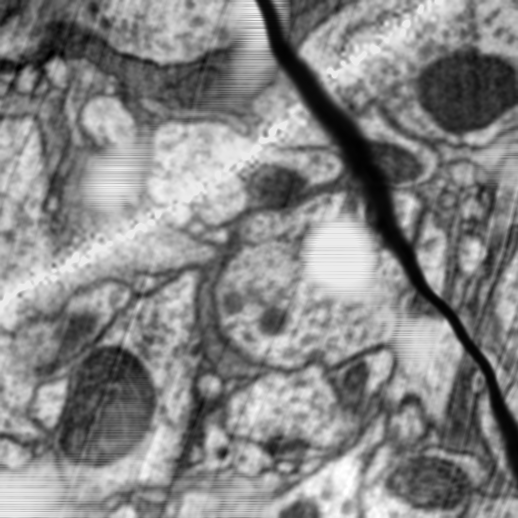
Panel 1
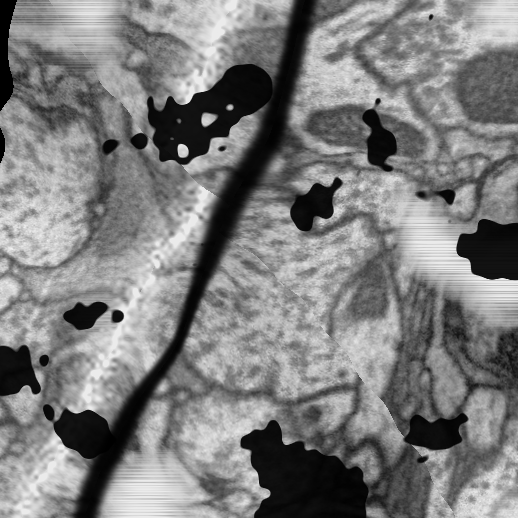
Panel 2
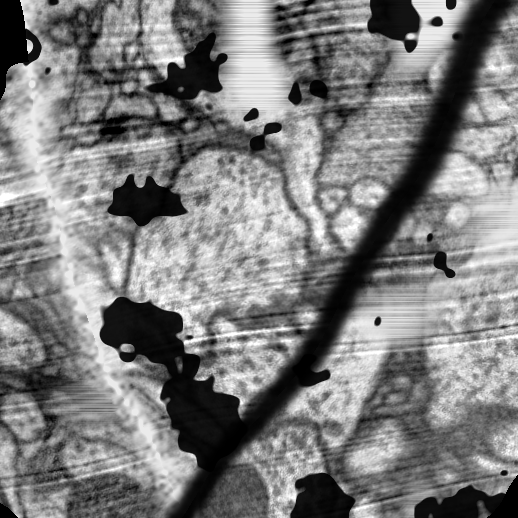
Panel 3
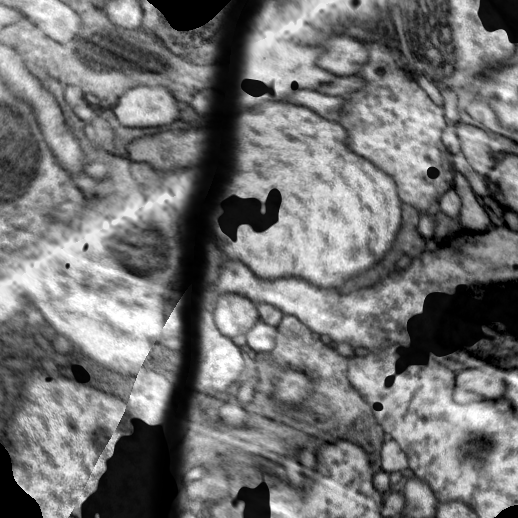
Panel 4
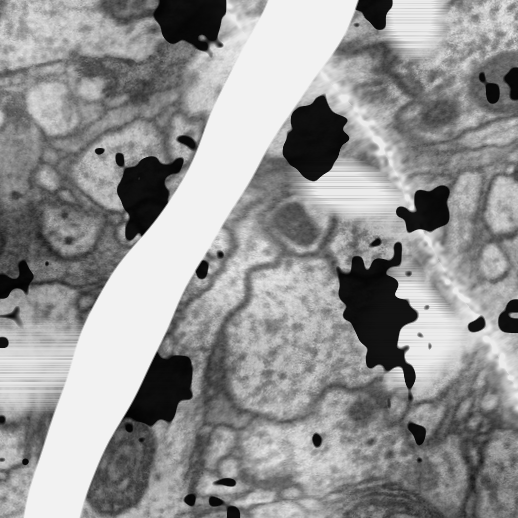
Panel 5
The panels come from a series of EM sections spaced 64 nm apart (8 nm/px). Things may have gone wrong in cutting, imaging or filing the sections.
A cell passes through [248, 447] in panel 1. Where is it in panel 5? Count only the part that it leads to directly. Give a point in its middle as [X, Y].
[229, 468]

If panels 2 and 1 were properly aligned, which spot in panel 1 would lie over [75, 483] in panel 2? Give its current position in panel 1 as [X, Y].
[97, 491]

